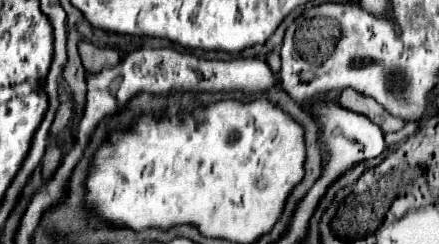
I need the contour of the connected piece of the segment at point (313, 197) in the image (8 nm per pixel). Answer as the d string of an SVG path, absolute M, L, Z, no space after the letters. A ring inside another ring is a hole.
M327 101L329 107L327 109L321 109L319 105L311 105L311 113L317 117L319 125L321 125L321 131L319 131L319 139L325 147L325 165L323 165L323 175L321 179L313 185L313 189L307 193L307 197L299 203L297 211L303 211L305 215L305 221L307 221L307 211L313 211L315 209L315 203L319 203L319 199L323 197L323 193L345 173L349 171L351 167L355 167L357 163L361 161L367 161L367 159L373 159L373 157L379 157L381 153L385 153L389 149L389 145L385 143L383 139L383 131L379 129L379 125L371 123L367 117L359 115L359 113L351 113L331 101Z

